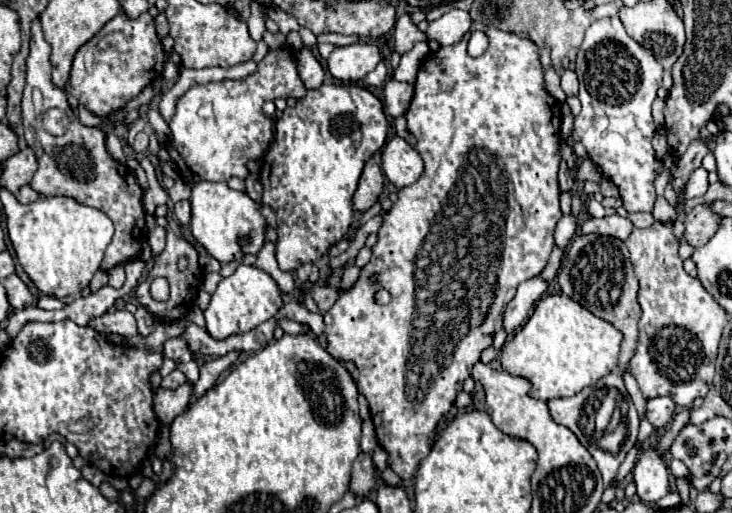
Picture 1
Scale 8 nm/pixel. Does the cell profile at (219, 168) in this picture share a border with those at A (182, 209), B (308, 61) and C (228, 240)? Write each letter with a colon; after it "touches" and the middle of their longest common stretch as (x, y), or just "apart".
A: apart
B: touches (297, 71)
C: touches (210, 180)

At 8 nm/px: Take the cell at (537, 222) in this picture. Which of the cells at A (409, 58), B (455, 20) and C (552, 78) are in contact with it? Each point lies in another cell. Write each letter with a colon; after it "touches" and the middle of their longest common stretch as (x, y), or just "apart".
A: touches (418, 69)
B: touches (459, 40)
C: touches (548, 91)

